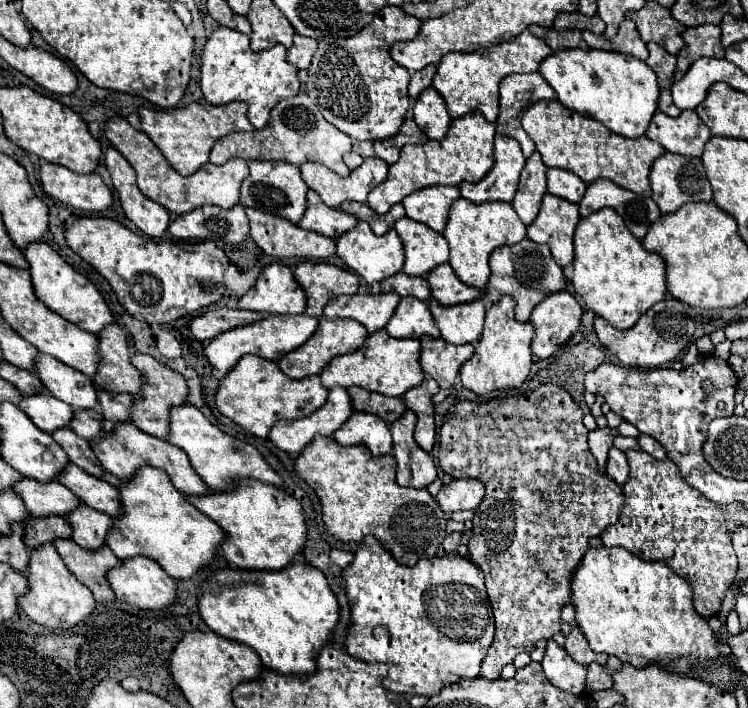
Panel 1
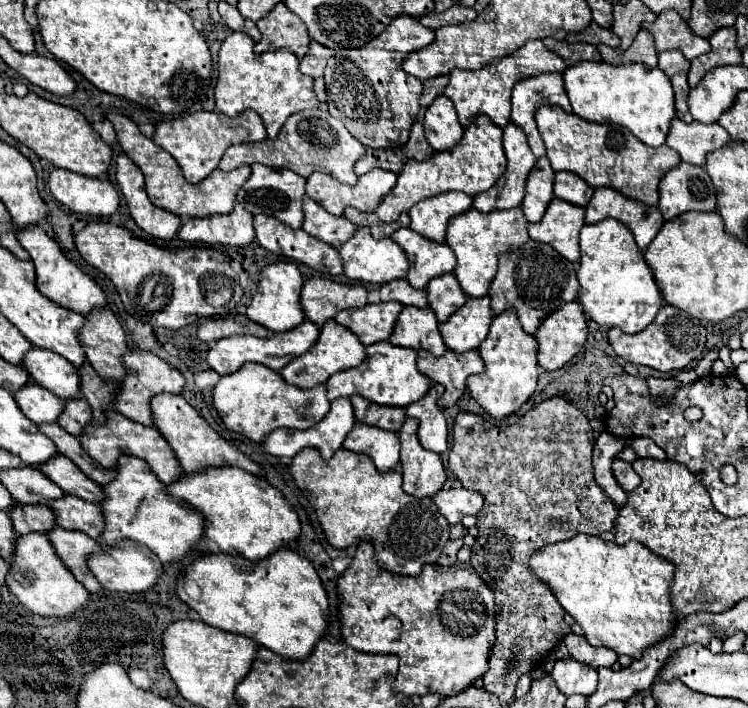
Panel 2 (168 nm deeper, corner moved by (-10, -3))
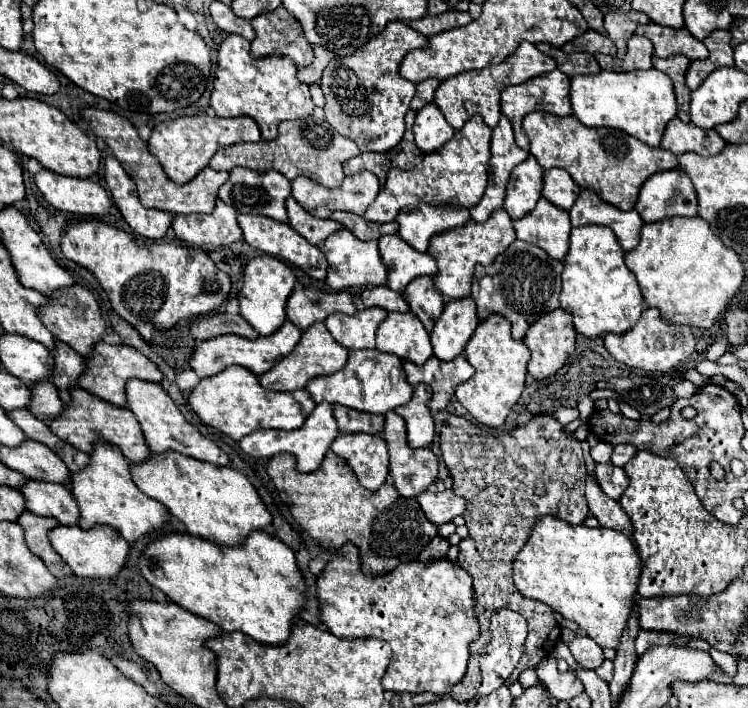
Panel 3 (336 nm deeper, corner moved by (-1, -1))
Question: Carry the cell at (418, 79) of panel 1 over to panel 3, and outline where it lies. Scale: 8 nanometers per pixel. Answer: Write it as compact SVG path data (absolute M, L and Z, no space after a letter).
M427 79L427 81L417 83L417 93L415 93L413 101L411 101L411 109L419 111L423 105L431 103L439 85L441 85L441 81L437 81L437 79Z

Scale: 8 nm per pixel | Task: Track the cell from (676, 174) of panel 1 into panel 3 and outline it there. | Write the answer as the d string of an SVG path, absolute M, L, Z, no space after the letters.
M681 169L663 171L641 187L635 211L645 223L655 223L667 217L695 217L697 215L697 197L689 177Z

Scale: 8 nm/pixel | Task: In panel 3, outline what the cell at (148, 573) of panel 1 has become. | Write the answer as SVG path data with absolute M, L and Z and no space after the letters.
M57 525L49 531L49 541L61 559L81 577L113 577L117 575L127 559L129 543L109 525L93 525L93 529L81 529L79 525Z

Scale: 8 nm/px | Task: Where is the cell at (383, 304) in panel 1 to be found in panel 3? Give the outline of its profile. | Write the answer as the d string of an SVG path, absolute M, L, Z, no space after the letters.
M363 309L355 315L335 313L325 319L325 327L333 335L333 339L349 351L355 349L373 349L375 347L375 331L379 323L387 317L385 309Z

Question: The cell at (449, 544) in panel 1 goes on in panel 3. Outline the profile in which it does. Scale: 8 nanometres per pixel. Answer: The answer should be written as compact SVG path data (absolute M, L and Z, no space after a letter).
M433 537L433 541L429 541L429 545L425 545L425 549L419 553L419 561L427 563L427 561L437 561L441 557L445 557L449 549L449 541L445 537Z

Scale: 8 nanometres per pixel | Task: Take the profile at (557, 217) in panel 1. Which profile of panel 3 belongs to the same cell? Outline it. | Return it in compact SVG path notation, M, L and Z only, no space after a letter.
M543 197L537 201L537 207L523 219L517 219L513 227L517 239L545 249L545 253L549 253L553 259L561 261L569 249L569 213L557 209Z

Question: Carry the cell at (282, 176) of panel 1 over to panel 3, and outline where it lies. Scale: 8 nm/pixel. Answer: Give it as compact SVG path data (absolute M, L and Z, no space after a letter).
M237 167L231 171L231 177L227 183L219 187L217 197L231 205L237 213L259 213L265 217L271 217L279 223L287 223L285 213L285 199L291 195L291 181L285 179L277 171L251 171L245 167Z

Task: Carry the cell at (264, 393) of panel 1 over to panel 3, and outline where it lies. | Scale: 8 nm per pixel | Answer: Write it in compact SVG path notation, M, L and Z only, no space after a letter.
M239 365L223 369L213 377L201 379L189 395L189 405L205 425L215 427L217 431L225 433L235 441L243 439L245 435L257 429L285 429L285 431L297 429L315 409L315 403L305 389L291 393L267 391L259 385L257 375Z

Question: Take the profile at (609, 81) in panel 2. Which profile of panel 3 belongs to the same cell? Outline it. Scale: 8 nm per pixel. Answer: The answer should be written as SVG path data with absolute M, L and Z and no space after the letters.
M601 71L597 75L577 75L571 79L573 115L587 127L621 129L639 141L659 147L667 123L677 115L677 101L671 79L657 71Z

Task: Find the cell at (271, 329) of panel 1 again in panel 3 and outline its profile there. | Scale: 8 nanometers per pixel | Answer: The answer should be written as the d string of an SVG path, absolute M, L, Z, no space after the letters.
M285 321L281 325L281 329L277 329L273 335L269 337L257 337L257 339L243 339L243 337L237 337L237 335L221 335L221 337L213 337L209 341L199 341L197 347L195 347L195 353L193 357L189 359L189 365L191 369L199 375L199 377L211 377L211 375L217 375L219 371L223 371L225 367L229 365L241 365L245 369L249 369L253 375L263 375L265 371L269 371L277 361L281 361L283 357L287 357L293 347L299 343L299 337L301 337L301 331Z

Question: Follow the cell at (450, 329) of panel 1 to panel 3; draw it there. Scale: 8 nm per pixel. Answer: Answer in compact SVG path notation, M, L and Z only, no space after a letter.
M471 297L447 301L441 317L431 331L433 355L441 361L453 361L457 355L463 353L477 325L479 319L475 301Z

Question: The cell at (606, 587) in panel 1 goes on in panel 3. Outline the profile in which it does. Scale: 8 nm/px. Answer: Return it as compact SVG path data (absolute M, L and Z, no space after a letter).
M545 515L535 521L525 547L515 555L513 581L527 599L547 603L579 627L601 647L615 649L633 609L641 559L631 539L613 529L569 525Z

